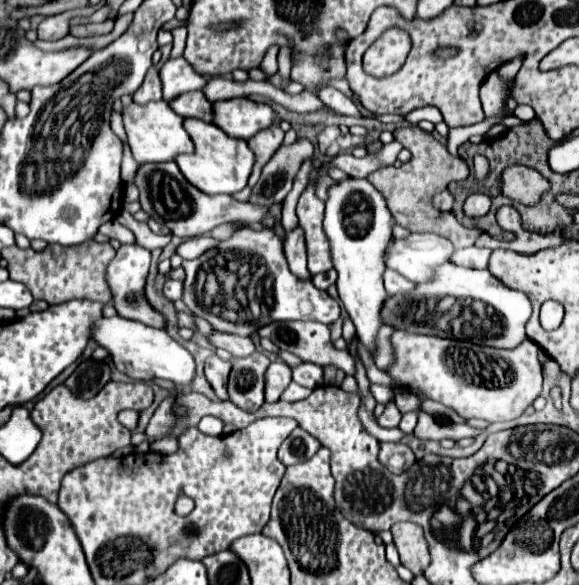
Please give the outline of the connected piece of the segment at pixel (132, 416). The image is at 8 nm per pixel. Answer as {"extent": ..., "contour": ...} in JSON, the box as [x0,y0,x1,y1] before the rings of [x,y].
{"extent":[118,411,138,429],"contour":[[[120,411],[118,413],[118,421],[126,427],[126,429],[134,429],[136,423],[138,423],[138,413],[136,411]]]}

